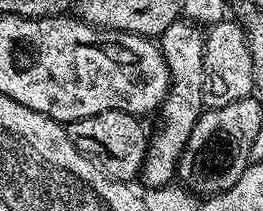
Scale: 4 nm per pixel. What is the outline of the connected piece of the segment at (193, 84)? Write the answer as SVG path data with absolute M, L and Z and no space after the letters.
M186 19L169 23L169 27L165 27L165 31L157 39L159 49L163 53L165 63L171 72L171 91L157 110L159 130L156 133L152 132L150 134L147 143L147 157L143 161L143 168L141 170L141 181L144 181L144 186L152 189L161 189L164 186L170 186L176 180L179 160L183 154L185 143L189 139L189 135L193 131L197 119L201 116L205 108L203 104L203 80L205 79L206 42L207 38L204 30L196 25L195 22Z

